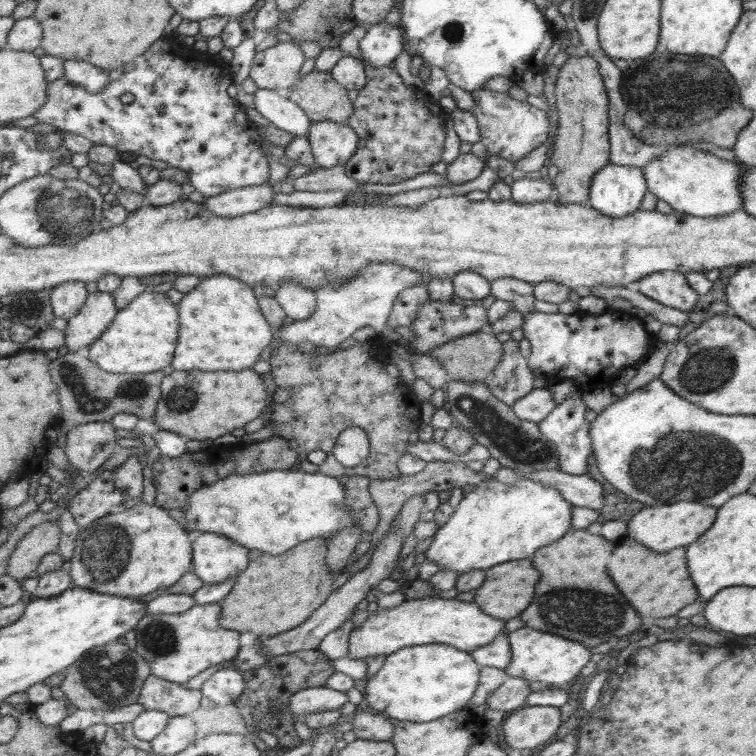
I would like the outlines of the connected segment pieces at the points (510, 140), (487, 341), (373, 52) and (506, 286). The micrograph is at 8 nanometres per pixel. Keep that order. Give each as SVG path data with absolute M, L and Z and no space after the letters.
M480 89L471 92L474 99L472 114L479 126L480 141L490 154L496 154L515 163L525 157L525 154L536 150L547 140L549 120L546 111L533 106L528 101L511 98L508 93L496 92L490 89Z
M481 330L477 333L471 333L465 338L456 338L454 341L431 350L428 355L434 355L443 362L451 380L484 383L484 378L501 364L504 353L505 345L498 341L495 334Z
M385 21L373 25L369 33L362 39L361 52L363 52L362 59L367 61L367 64L375 64L375 66L388 66L394 63L394 60L402 54L405 50L405 35L402 34L400 26L390 25Z
M498 278L492 282L492 294L498 300L509 302L513 306L513 310L520 312L520 314L528 314L535 310L533 284L528 284L526 281L516 280L515 278Z

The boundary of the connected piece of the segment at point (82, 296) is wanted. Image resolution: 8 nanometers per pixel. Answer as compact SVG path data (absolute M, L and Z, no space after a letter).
M71 281L53 289L52 304L58 317L69 320L81 313L91 295L86 285L86 282Z

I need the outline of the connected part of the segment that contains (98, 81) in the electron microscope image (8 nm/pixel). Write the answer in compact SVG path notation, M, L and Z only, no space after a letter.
M66 60L66 78L86 87L90 92L104 92L111 83L108 69L100 68L85 60Z

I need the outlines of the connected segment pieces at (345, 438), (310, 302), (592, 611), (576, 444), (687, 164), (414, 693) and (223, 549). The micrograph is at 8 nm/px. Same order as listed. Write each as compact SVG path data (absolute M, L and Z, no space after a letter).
M350 428L338 439L335 456L340 462L350 468L364 464L371 455L371 438L364 428Z
M284 283L277 291L276 298L294 320L308 320L319 305L319 296L301 284Z
M586 529L570 530L556 542L539 548L531 561L533 567L541 572L541 577L535 586L533 600L519 614L525 626L581 642L586 648L594 648L610 638L622 638L636 632L642 626L642 617L626 602L604 568L604 562L612 552L614 544L600 535L588 533Z
M576 395L568 399L549 412L543 421L537 423L540 432L551 440L559 452L559 469L567 474L584 475L588 469L588 458L592 454L592 441L589 433L589 424L584 416L587 410L582 396Z
M670 146L641 169L648 191L656 199L664 200L673 210L706 218L732 214L744 208L739 184L747 169L745 166L741 160L726 161L694 147Z
M443 644L409 646L387 657L384 666L369 680L365 697L378 714L389 718L412 722L437 721L469 704L481 684L481 668L481 663L460 647Z
M199 533L194 538L194 571L206 583L237 579L250 566L251 549L218 533Z

